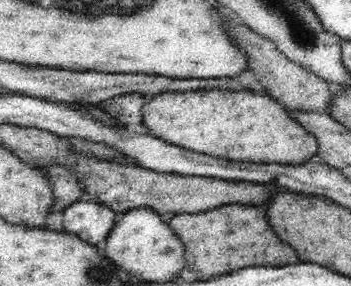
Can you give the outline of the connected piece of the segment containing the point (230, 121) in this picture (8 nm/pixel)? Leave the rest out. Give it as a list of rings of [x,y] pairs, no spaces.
[[[193,89],[180,91],[171,91],[171,93],[159,93],[154,95],[149,103],[145,104],[145,95],[140,93],[125,93],[119,95],[119,97],[113,97],[106,105],[106,109],[109,111],[111,117],[114,117],[120,125],[131,125],[131,123],[142,123],[149,129],[149,133],[153,137],[158,137],[171,145],[178,145],[183,149],[190,149],[195,153],[202,153],[203,155],[209,155],[216,157],[217,159],[226,159],[227,161],[234,161],[235,163],[278,163],[279,165],[301,165],[309,161],[313,155],[317,153],[318,143],[316,137],[311,135],[298,121],[289,114],[289,110],[285,106],[281,105],[278,101],[274,100],[274,97],[270,95],[257,95],[257,93],[251,93],[251,91],[240,90],[225,90],[225,89]]]

